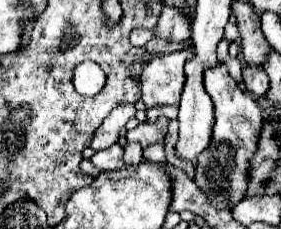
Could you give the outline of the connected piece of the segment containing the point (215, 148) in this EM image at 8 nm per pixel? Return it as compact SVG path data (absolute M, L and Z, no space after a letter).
M221 62L205 72L205 90L215 106L215 124L207 150L197 156L195 182L203 190L203 194L207 194L209 202L215 208L233 210L233 206L245 198L245 190L249 184L249 160L257 152L257 142L263 128L263 114L251 94L243 92L237 86L237 82L229 76L227 66Z

